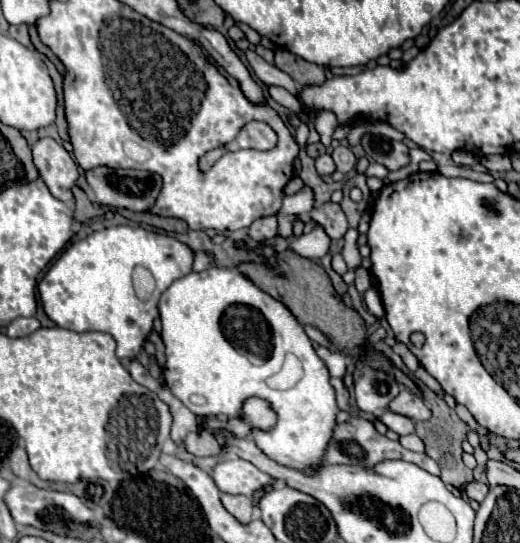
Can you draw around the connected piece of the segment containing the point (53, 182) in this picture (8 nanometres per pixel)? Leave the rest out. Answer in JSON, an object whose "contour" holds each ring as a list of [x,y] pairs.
{"contour":[[[44,137],[32,145],[32,155],[34,165],[50,193],[64,203],[72,203],[74,197],[70,189],[78,179],[78,167],[70,153],[58,141]]]}

